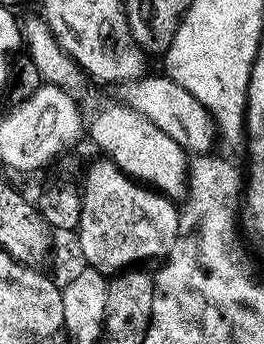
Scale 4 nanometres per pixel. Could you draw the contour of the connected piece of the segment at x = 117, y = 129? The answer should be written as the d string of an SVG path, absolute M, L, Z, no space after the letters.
M120 101L104 104L88 121L88 135L107 158L131 179L161 191L167 199L181 200L186 193L188 155L168 133L156 129L148 117L136 113Z

